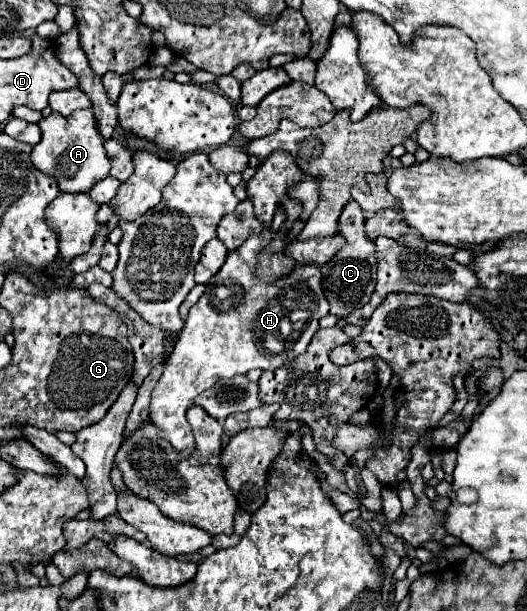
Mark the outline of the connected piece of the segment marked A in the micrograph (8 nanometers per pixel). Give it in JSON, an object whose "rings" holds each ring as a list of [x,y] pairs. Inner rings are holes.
{"rings":[[[78,109],[70,117],[60,113],[52,113],[40,119],[42,139],[32,149],[32,163],[46,175],[58,179],[60,191],[66,193],[80,193],[90,191],[94,181],[106,177],[110,173],[110,157],[104,149],[104,137],[100,135],[98,121],[92,109]]]}

